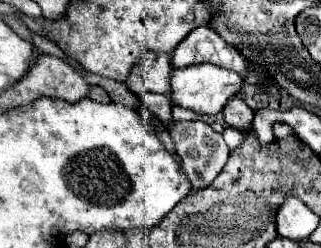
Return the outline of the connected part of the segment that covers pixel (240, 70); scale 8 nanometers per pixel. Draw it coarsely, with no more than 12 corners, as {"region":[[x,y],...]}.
{"region":[[208,26],[172,54],[174,68],[202,62],[246,80],[246,60]]}

